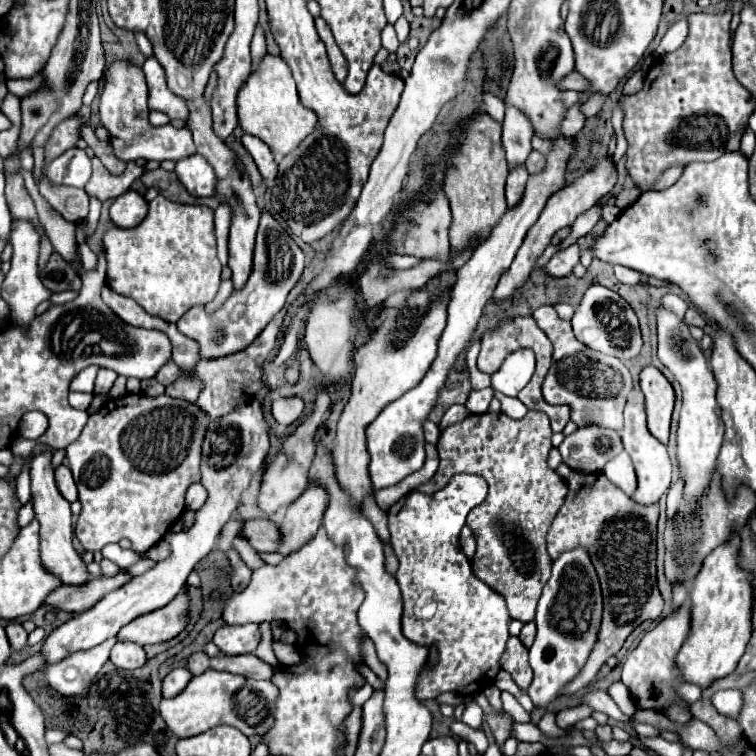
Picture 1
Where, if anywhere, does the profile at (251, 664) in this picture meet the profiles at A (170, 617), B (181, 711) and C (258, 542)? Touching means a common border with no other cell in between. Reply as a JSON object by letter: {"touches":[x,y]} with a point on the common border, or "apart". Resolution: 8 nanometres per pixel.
{"A":"apart","B":{"touches":[239,674]},"C":"apart"}

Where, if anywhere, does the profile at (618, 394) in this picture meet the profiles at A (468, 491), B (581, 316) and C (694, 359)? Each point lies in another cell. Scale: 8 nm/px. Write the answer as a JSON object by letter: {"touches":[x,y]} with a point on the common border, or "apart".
{"A":"apart","B":{"touches":[589,346]},"C":"apart"}

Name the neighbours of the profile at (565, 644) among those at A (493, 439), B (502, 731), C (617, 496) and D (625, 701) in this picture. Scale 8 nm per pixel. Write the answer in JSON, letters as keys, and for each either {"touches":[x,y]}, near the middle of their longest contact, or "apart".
{"A":{"touches":[542,589]},"B":"apart","C":{"touches":[601,610]},"D":"apart"}

